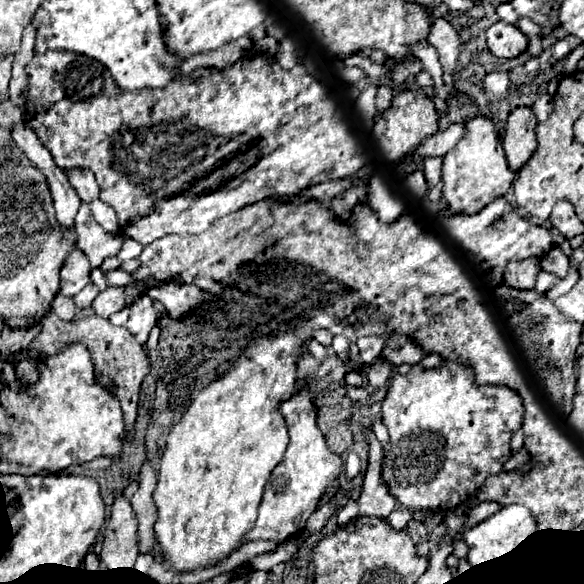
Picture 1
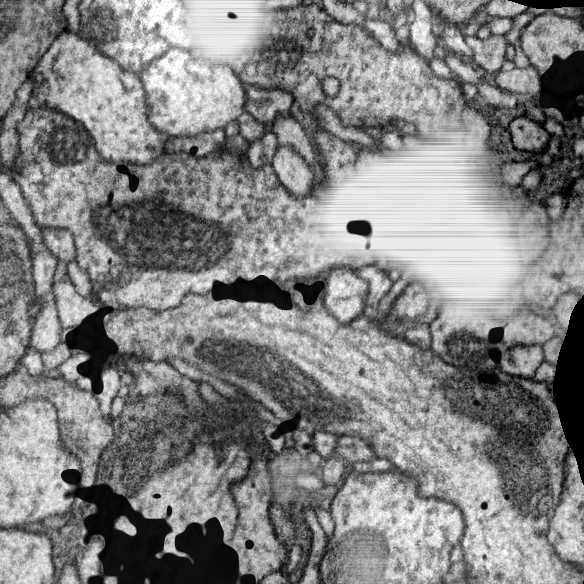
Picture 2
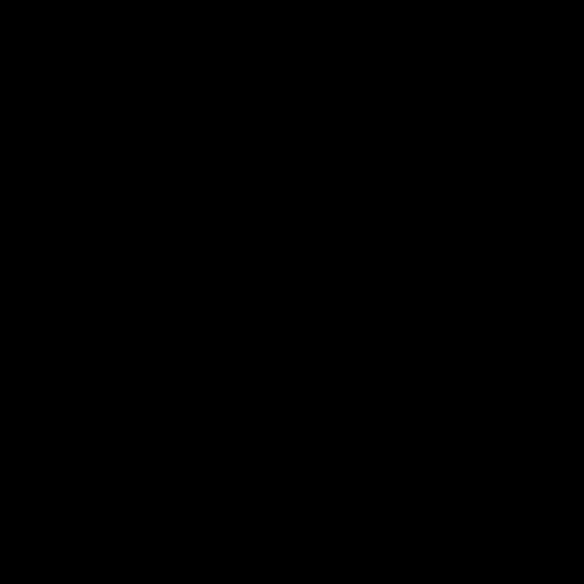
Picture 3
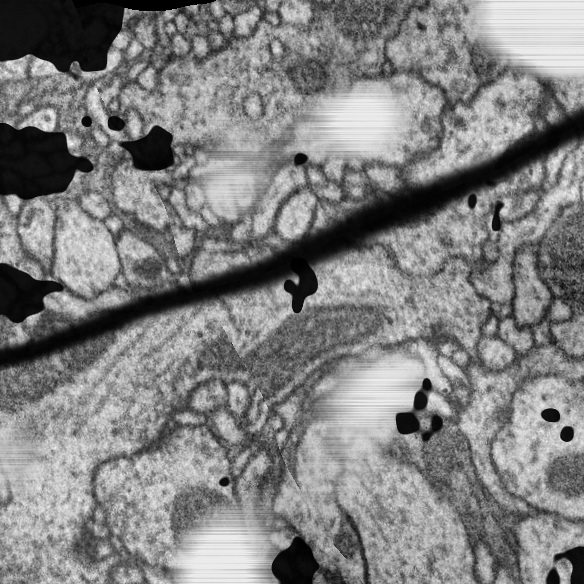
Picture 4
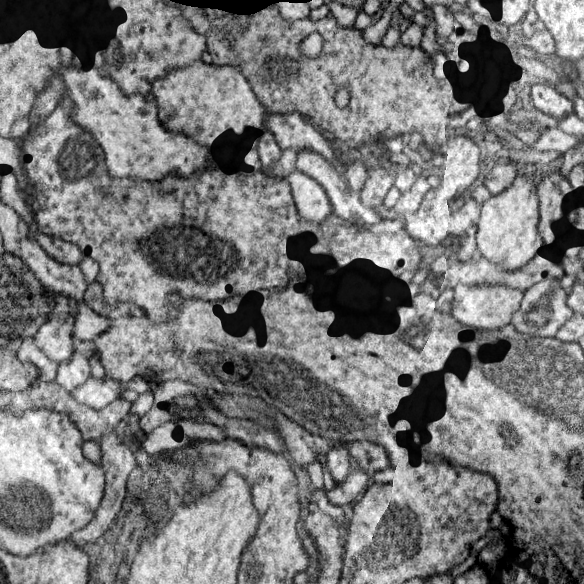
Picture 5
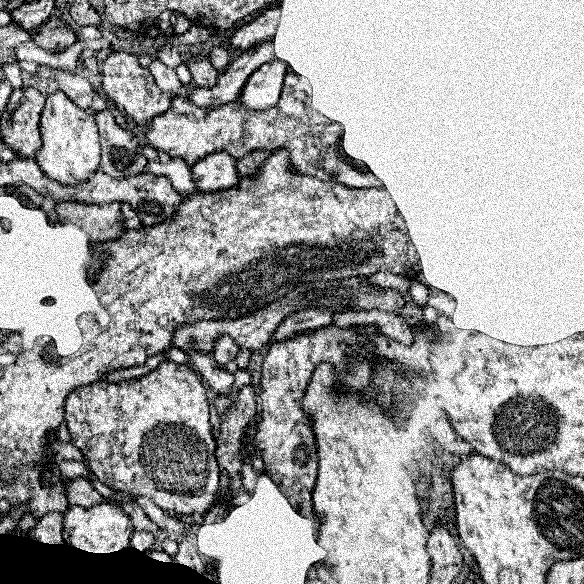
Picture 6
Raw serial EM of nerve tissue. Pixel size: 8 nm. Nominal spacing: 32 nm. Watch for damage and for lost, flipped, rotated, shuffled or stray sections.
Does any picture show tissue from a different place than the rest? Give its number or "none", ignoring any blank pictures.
none

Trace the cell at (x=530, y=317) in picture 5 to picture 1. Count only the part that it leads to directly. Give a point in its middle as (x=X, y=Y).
(x=522, y=275)

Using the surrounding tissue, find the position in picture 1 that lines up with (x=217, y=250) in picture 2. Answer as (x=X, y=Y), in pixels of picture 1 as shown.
(x=244, y=165)

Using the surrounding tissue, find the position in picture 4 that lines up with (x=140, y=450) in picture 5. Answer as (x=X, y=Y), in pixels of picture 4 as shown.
(x=453, y=414)

